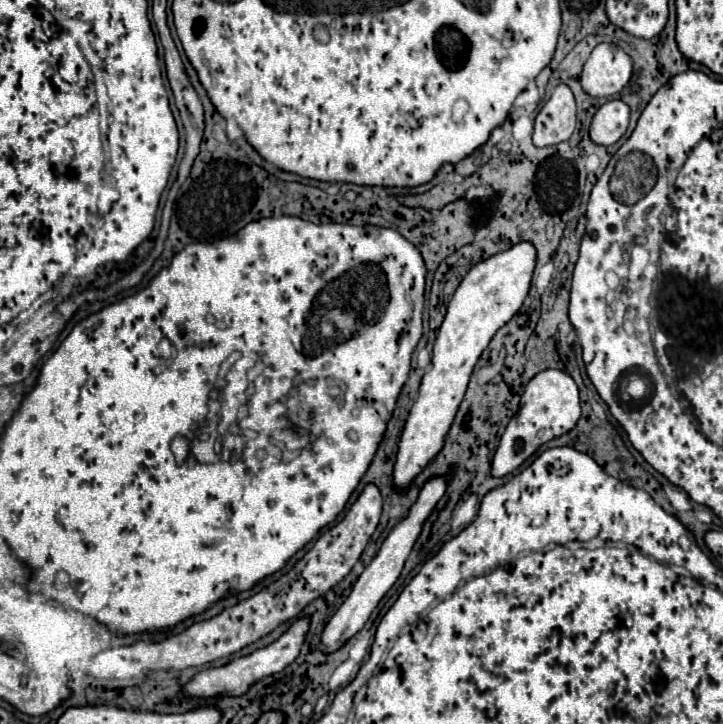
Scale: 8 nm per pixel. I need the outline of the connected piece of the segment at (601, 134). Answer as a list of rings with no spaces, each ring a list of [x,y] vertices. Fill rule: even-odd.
[[[622,99],[604,103],[590,125],[590,139],[598,145],[614,145],[628,129],[630,107]]]

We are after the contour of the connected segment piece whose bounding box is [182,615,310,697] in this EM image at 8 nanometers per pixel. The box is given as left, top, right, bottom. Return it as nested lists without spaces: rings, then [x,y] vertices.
[[[302,615],[298,617],[290,627],[288,631],[282,633],[282,637],[278,637],[272,645],[268,647],[262,647],[262,649],[256,649],[254,653],[246,655],[246,657],[240,657],[240,659],[234,659],[230,661],[228,665],[224,667],[212,667],[212,669],[202,669],[192,681],[188,681],[182,689],[182,693],[186,697],[214,697],[214,695],[222,695],[222,693],[230,693],[230,695],[244,695],[252,683],[256,683],[258,679],[262,677],[268,677],[272,673],[278,673],[282,671],[284,667],[288,667],[298,655],[300,655],[300,649],[306,641],[306,633],[310,629],[310,615]]]

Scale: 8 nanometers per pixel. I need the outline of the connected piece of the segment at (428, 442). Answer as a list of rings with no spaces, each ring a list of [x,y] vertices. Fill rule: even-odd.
[[[526,241],[496,253],[476,263],[458,285],[446,317],[438,329],[434,343],[434,355],[428,371],[422,377],[418,399],[406,419],[402,439],[398,445],[398,457],[394,465],[394,483],[398,489],[406,489],[410,481],[432,461],[442,449],[444,437],[454,421],[458,405],[464,397],[468,379],[482,351],[488,347],[494,333],[506,325],[522,307],[536,263],[536,251]]]

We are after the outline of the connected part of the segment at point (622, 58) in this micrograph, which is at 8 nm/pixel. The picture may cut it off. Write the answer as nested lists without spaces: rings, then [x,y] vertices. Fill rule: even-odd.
[[[600,43],[582,69],[582,89],[592,97],[620,93],[632,77],[632,59],[618,45]]]

